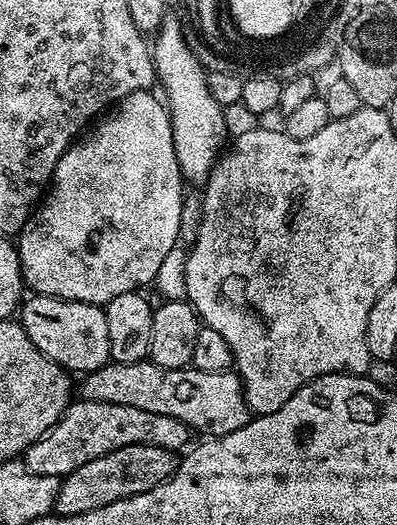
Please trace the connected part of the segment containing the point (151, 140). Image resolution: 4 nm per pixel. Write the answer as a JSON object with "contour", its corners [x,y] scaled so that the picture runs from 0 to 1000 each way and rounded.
{"contour":[[[350,171],[327,183],[305,187],[290,204],[275,208],[239,234],[242,250],[219,263],[204,261],[181,272],[171,286],[146,305],[146,312],[131,330],[131,343],[108,371],[106,383],[93,390],[83,408],[71,415],[65,429],[53,434],[45,448],[45,474],[50,478],[50,516],[60,528],[63,547],[81,560],[106,564],[136,564],[156,571],[186,571],[259,585],[287,564],[307,564],[307,556],[360,554],[363,543],[390,539],[393,520],[406,509],[418,480],[428,480],[448,469],[453,459],[451,434],[466,421],[463,415],[463,360],[469,349],[453,337],[448,301],[438,290],[438,255],[433,251],[433,230],[423,219],[423,204],[401,185],[390,187],[383,171]]]}

